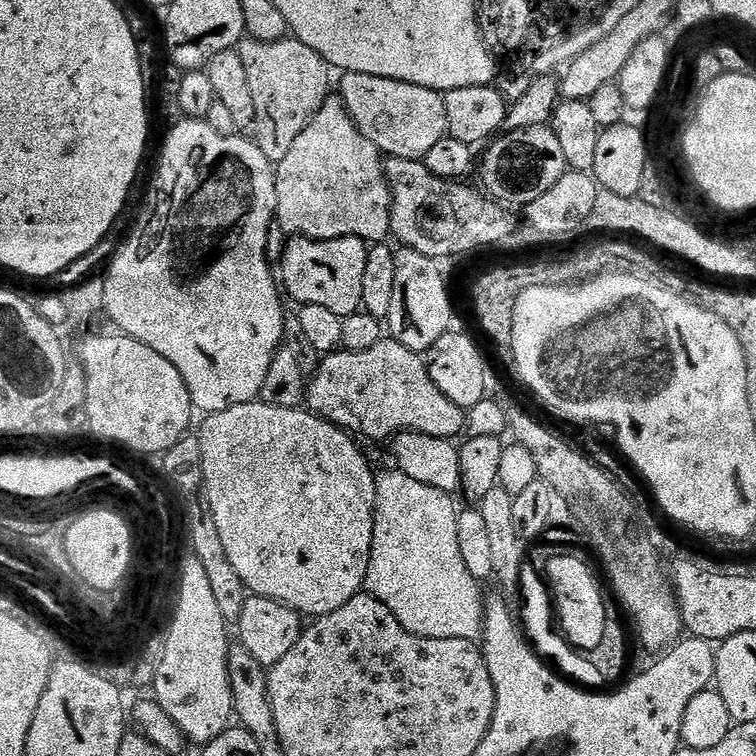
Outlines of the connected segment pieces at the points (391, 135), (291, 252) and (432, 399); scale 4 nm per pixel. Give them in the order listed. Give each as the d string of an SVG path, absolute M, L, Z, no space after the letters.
M345 72L339 77L339 99L343 100L354 126L385 157L423 161L430 149L448 135L446 106L441 93L410 82L378 78L370 74Z
M356 236L330 240L291 237L280 259L280 280L285 290L299 305L326 306L339 316L352 316L362 307L362 281L368 258L367 241Z
M381 338L370 350L337 350L321 360L324 361L320 369L313 376L311 373L306 404L317 416L331 420L338 428L357 437L385 441L402 432L452 440L465 431L465 409L454 406L434 386L421 353L411 352L397 340Z

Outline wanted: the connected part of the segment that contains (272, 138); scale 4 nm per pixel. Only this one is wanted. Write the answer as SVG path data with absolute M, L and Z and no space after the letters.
M245 38L240 41L238 51L242 66L246 66L250 95L254 98L254 139L268 160L279 162L286 158L286 154L290 154L290 146L294 146L298 134L306 130L314 114L318 114L318 110L322 110L322 106L330 99L330 66L314 50L310 50L310 46L295 38L274 42Z

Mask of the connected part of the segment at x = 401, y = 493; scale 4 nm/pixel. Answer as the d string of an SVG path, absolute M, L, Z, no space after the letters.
M381 471L376 478L376 529L367 595L383 602L410 634L479 641L486 600L458 550L458 508L452 505L453 497L414 482L405 472L391 471Z

